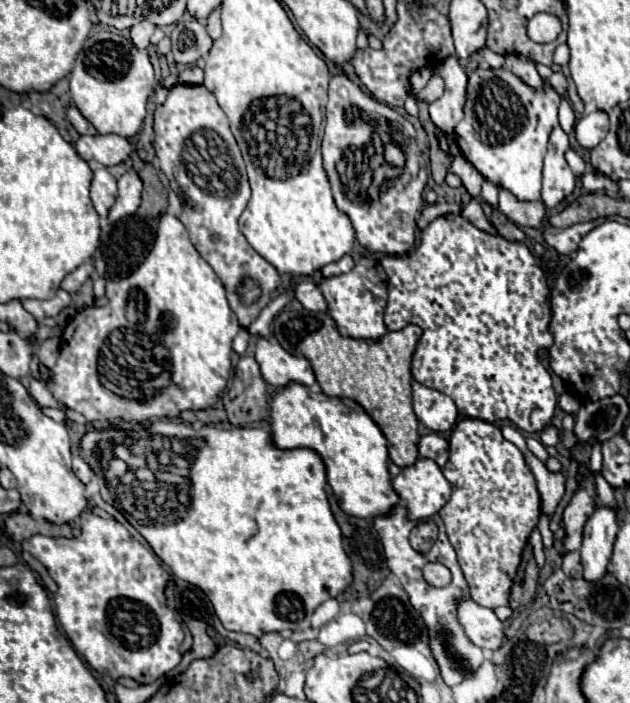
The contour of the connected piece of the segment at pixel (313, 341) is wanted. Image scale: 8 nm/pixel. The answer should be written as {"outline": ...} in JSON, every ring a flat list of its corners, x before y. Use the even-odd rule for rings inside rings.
{"outline":[[282,310,274,318,274,336,280,342,280,346,294,354,294,356,304,356,310,360,316,380,324,394,328,396,338,396,338,398,350,398,358,402,368,416,380,426,382,434,388,440,388,452,390,460,398,464,400,468,406,468,418,460,418,418,412,410,412,372,410,372,410,362,412,354,416,350,418,338,422,336,422,330,414,324,398,330,398,332,386,332,380,340,354,340,346,338,338,332,336,322,326,314,326,312,310,312,310,310]]}

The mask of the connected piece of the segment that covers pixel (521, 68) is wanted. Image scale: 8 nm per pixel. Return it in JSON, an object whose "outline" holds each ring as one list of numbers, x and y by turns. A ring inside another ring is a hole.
{"outline":[[518,54,506,56,506,66,508,66,522,82,526,82,528,86,532,86,532,88,542,88,544,80,540,78,540,74,538,74,534,62,528,60,526,56,518,56]]}

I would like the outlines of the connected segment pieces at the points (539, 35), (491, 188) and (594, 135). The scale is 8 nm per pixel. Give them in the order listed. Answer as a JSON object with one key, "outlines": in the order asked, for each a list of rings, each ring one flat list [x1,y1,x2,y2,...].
{"outlines":[[[536,14,528,22,528,36,530,36,530,40,534,40,538,44,546,44,546,42,556,40,556,36,560,32,562,32,562,24,552,14]],[[484,180,484,184,482,184,482,198,484,198,490,206,496,206,496,204,498,204,498,186,494,186,492,182]],[[602,110,584,114,576,122,576,140,584,148,594,148,600,140,606,138,606,132,608,132,608,114]]]}

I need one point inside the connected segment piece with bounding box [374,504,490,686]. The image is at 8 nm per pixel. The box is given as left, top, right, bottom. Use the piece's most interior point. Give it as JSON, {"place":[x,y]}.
{"place":[456,655]}

